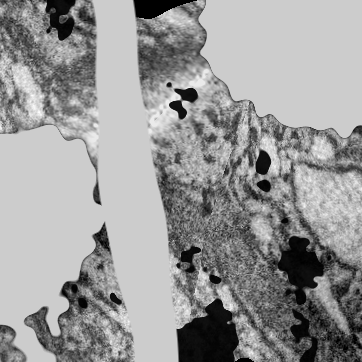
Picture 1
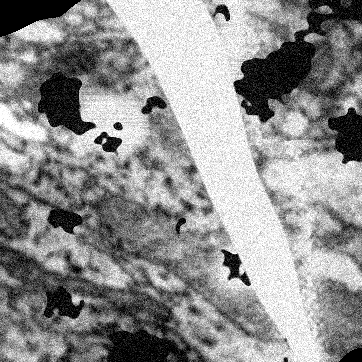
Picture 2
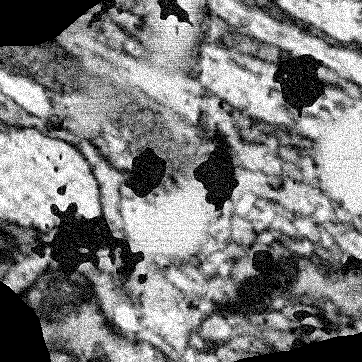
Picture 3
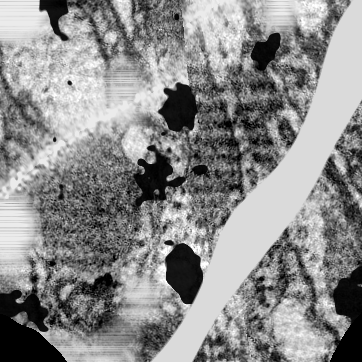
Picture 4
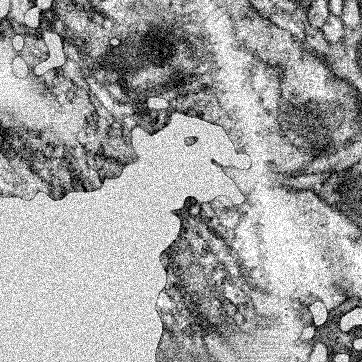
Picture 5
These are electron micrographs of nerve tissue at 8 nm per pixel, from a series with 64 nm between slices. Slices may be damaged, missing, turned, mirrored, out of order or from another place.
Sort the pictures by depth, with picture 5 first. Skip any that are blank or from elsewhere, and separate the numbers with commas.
5, 3, 1, 2, 4

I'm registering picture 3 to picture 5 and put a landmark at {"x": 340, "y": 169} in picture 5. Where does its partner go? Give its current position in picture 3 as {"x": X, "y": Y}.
{"x": 29, "y": 257}

